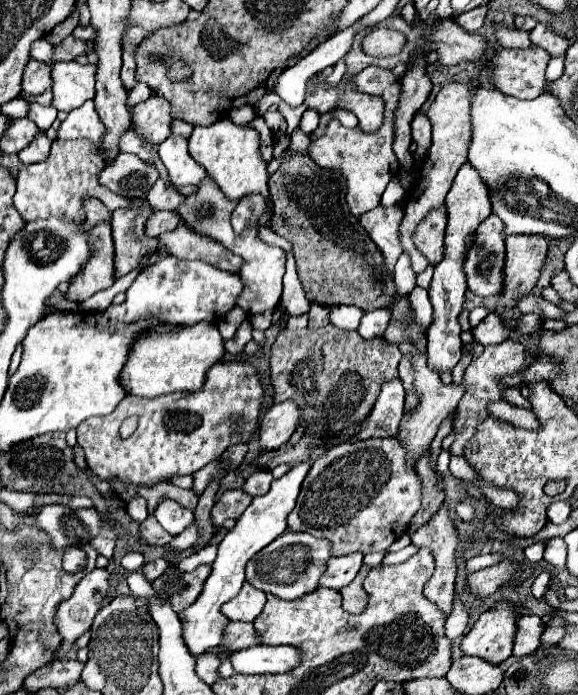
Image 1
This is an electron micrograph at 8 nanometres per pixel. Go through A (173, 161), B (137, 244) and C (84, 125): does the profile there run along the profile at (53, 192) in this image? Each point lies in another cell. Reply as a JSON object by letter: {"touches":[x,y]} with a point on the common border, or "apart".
{"A":"apart","B":{"touches":[125,209]},"C":{"touches":[85,139]}}

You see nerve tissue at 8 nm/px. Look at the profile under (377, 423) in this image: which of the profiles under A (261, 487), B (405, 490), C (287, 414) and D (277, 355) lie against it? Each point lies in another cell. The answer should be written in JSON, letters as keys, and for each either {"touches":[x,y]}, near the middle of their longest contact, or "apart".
{"A":"apart","B":{"touches":[375,437]},"C":"apart","D":{"touches":[377,396]}}

